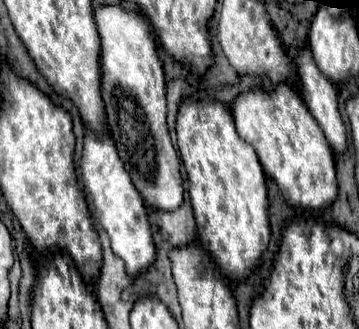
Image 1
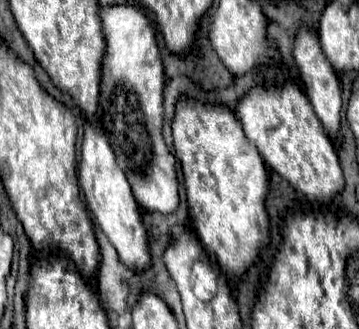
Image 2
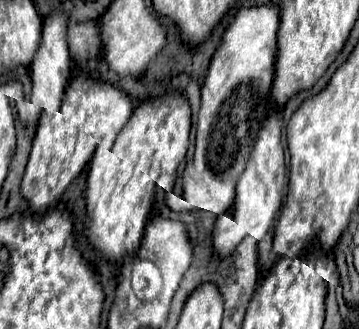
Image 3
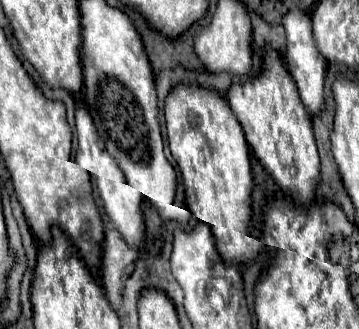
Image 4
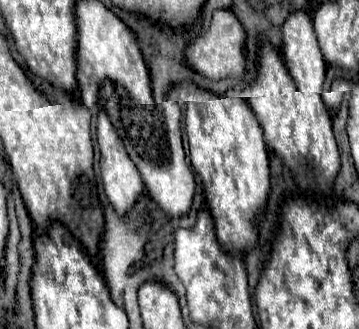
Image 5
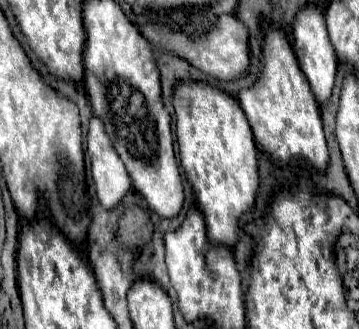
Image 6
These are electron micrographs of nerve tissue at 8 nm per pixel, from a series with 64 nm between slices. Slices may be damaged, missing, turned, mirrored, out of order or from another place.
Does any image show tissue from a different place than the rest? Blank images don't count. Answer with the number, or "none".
none

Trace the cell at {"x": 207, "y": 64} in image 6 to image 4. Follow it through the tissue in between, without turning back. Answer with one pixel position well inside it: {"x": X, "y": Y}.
{"x": 226, "y": 46}

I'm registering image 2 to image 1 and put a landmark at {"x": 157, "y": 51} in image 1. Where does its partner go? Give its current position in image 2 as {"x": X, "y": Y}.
{"x": 159, "y": 49}

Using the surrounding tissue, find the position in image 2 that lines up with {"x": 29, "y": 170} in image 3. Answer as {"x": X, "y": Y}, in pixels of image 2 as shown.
{"x": 334, "y": 163}

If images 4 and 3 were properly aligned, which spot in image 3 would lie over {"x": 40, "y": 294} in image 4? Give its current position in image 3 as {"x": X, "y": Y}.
{"x": 318, "y": 287}

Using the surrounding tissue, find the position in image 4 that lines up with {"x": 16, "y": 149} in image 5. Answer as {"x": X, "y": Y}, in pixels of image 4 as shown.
{"x": 14, "y": 154}

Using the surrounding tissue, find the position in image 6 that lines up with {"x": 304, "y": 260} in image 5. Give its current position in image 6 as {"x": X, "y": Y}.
{"x": 293, "y": 261}

